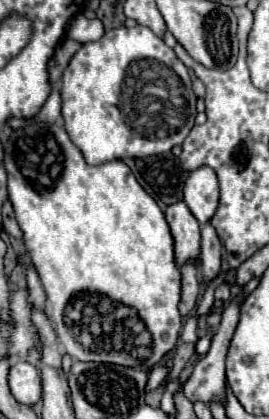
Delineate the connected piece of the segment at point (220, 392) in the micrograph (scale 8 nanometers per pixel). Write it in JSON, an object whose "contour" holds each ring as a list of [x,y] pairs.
{"contour":[[[238,294],[222,312],[222,322],[212,338],[212,346],[210,352],[196,364],[192,376],[188,378],[186,386],[184,386],[184,396],[190,402],[214,402],[214,400],[222,400],[226,402],[226,388],[224,388],[224,360],[226,360],[226,352],[232,340],[232,334],[238,326],[238,318],[240,318],[240,306],[244,302],[244,296]]]}

